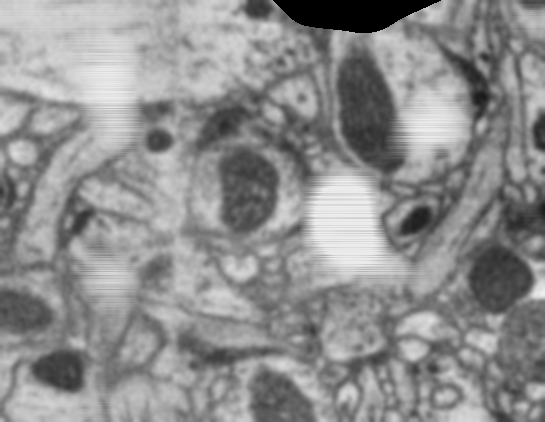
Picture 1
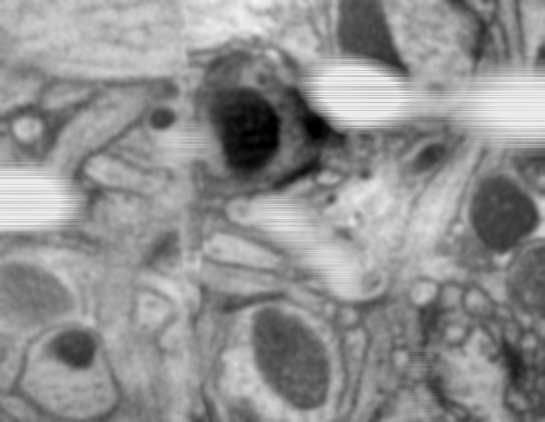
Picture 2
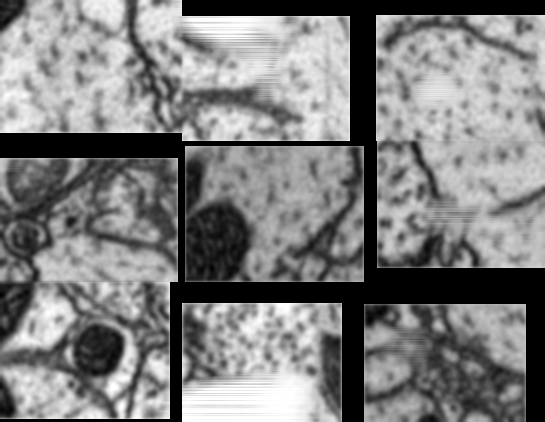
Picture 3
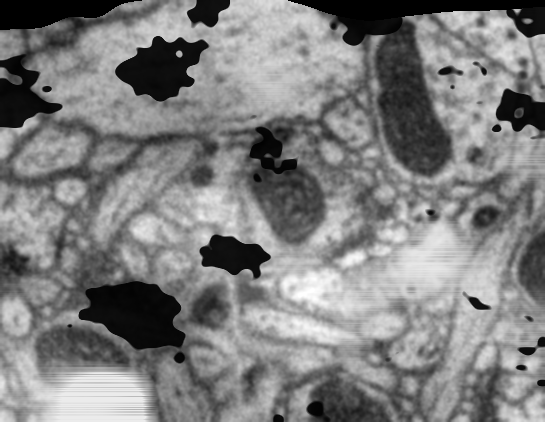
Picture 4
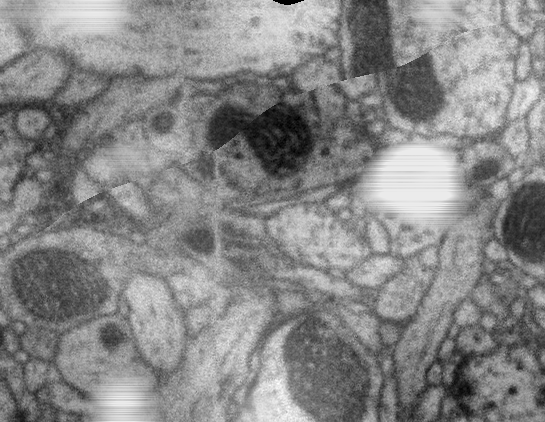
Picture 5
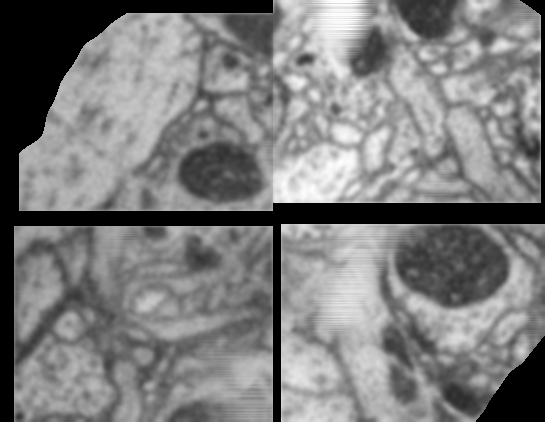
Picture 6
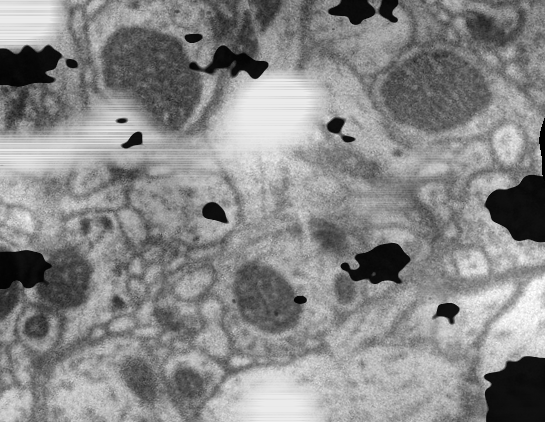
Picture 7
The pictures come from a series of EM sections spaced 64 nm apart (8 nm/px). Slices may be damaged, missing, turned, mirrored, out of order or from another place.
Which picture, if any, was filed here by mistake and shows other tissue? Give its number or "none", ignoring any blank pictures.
3

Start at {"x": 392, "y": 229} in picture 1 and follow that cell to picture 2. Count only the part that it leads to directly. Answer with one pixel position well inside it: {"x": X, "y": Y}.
{"x": 423, "y": 156}

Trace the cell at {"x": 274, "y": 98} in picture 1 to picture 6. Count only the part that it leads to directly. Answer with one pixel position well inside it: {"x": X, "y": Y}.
{"x": 227, "y": 69}

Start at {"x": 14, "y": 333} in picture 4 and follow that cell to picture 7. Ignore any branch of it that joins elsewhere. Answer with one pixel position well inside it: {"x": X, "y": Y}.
{"x": 508, "y": 141}

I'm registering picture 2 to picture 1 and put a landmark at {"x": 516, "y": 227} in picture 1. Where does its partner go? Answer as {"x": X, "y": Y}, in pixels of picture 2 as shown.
{"x": 519, "y": 166}

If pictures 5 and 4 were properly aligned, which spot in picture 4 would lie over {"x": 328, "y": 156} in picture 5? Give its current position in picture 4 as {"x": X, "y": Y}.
{"x": 338, "y": 211}

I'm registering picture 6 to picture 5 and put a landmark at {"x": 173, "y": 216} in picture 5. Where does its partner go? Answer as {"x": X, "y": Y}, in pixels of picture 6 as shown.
{"x": 219, "y": 306}

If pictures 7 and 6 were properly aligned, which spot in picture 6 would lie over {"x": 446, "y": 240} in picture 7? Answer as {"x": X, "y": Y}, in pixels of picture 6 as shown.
{"x": 103, "y": 328}

